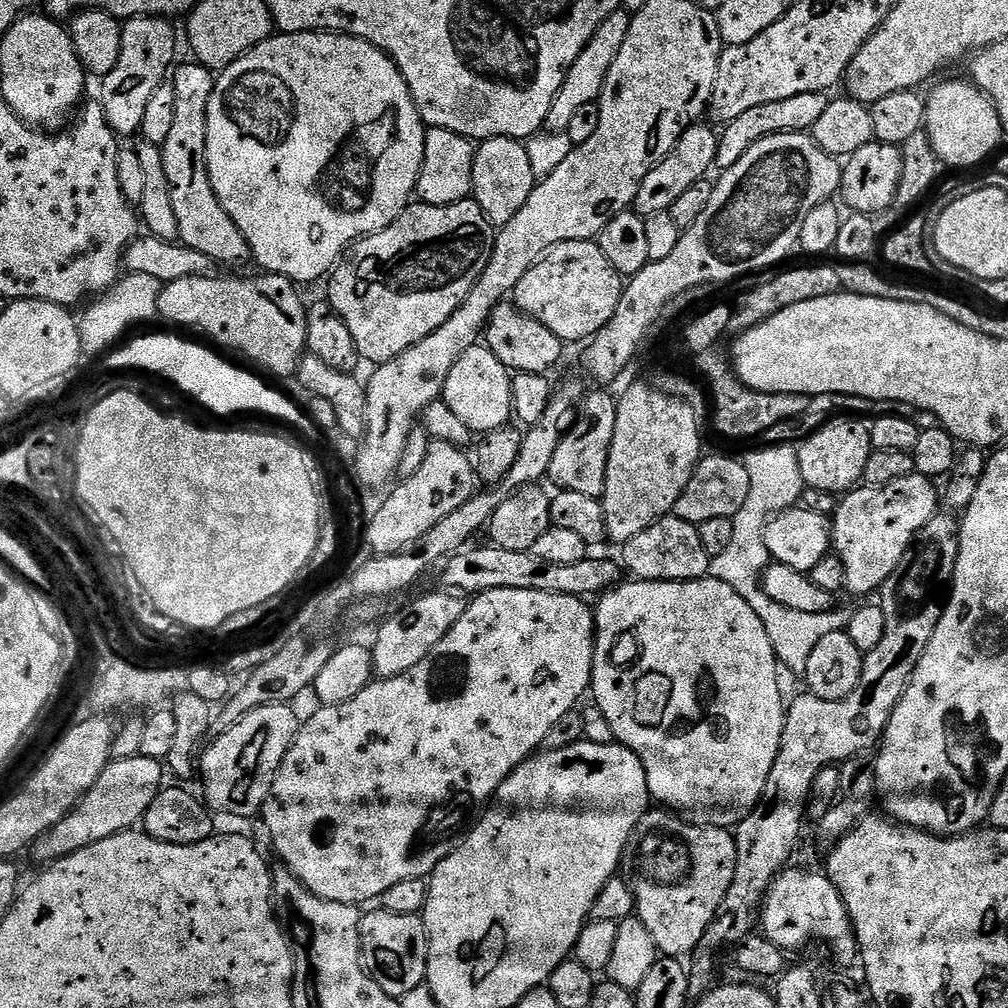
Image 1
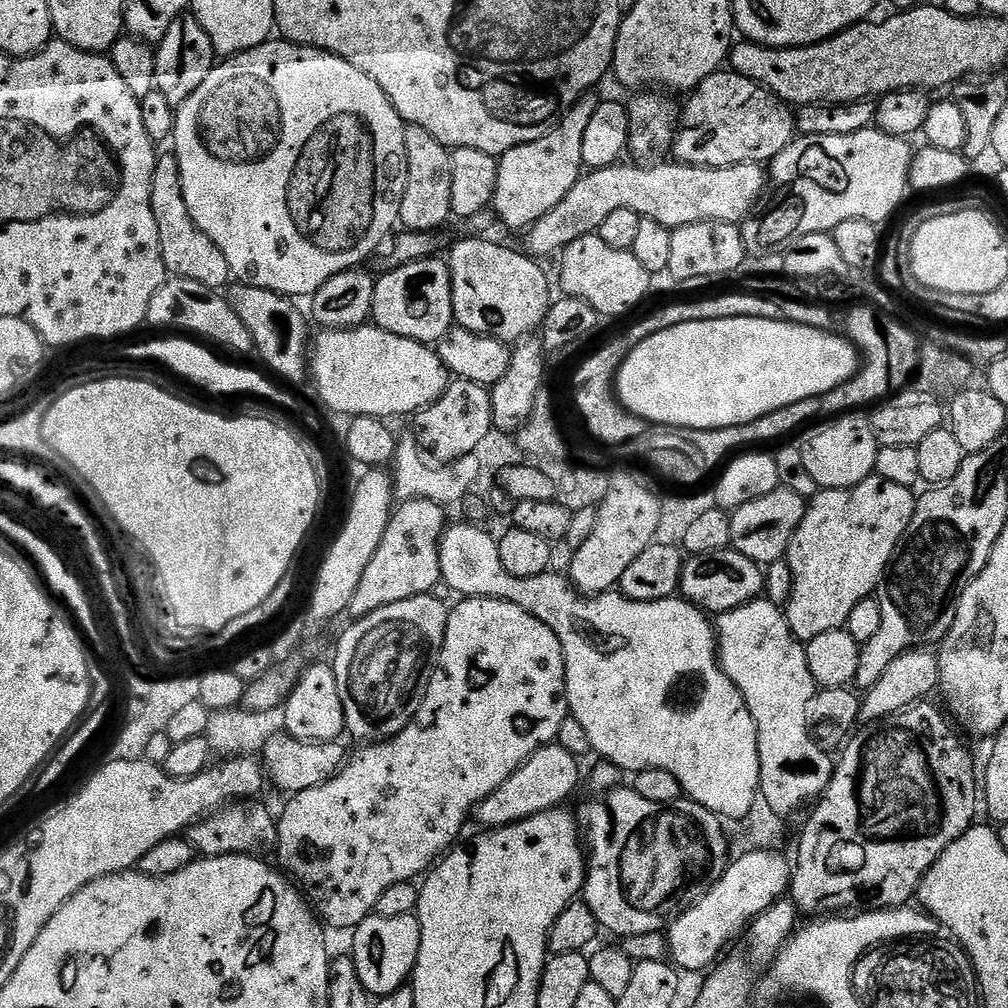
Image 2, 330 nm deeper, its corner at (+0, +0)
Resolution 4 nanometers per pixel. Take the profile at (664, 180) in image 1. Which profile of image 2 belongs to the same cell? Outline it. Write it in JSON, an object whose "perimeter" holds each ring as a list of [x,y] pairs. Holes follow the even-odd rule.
{"perimeter":[[[721,70],[710,74],[687,97],[688,105],[678,120],[676,139],[672,141],[671,155],[681,164],[699,168],[733,168],[739,164],[767,165],[797,135],[796,117],[793,109],[783,100],[772,95],[762,84],[738,75],[731,70]]]}

